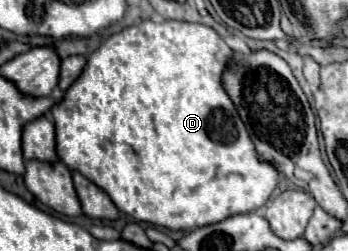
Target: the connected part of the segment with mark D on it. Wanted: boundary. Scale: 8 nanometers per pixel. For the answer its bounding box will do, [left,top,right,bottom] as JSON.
[51,20,279,230]

